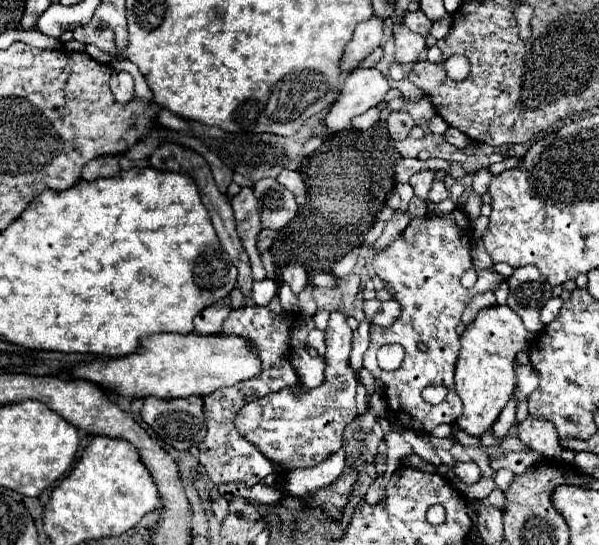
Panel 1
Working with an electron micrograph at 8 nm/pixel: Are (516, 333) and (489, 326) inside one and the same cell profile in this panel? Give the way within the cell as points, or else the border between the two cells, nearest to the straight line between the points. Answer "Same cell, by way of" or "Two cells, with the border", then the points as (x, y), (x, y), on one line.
Same cell, by way of (504, 330)

